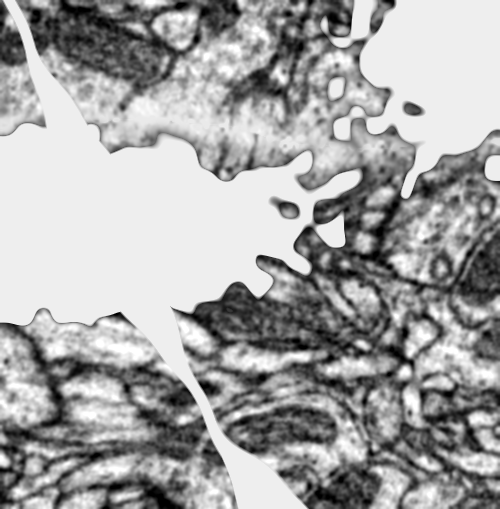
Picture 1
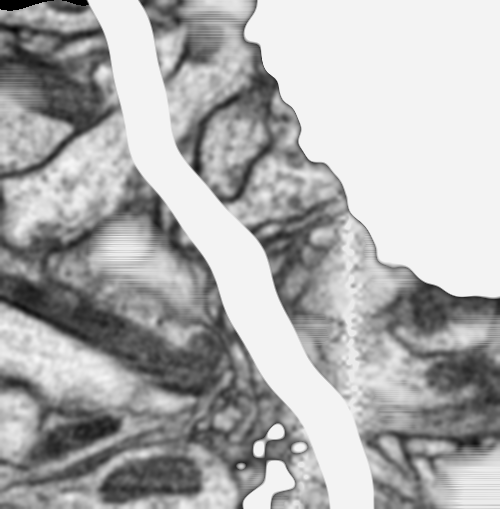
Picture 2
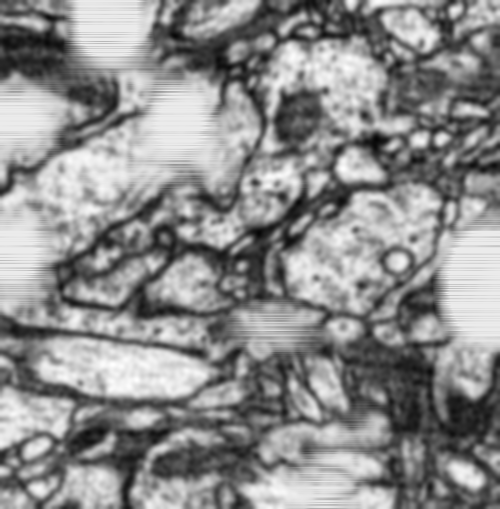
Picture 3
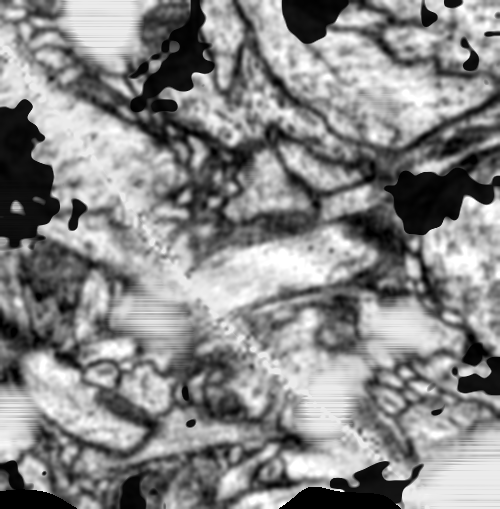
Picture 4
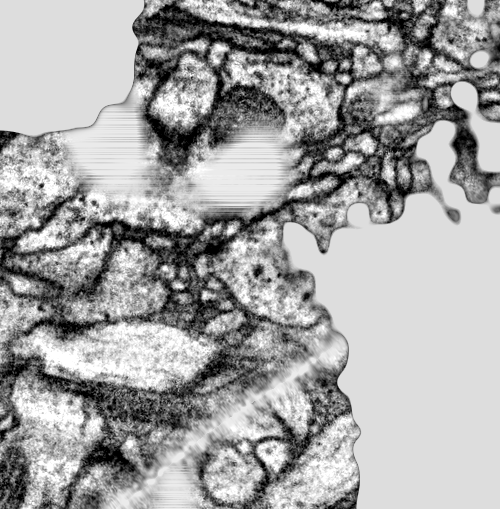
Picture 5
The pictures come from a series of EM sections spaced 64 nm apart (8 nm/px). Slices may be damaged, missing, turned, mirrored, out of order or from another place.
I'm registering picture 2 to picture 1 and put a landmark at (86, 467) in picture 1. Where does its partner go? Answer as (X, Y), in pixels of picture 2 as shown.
(7, 488)

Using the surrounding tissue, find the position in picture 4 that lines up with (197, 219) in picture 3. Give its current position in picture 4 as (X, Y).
(247, 103)

